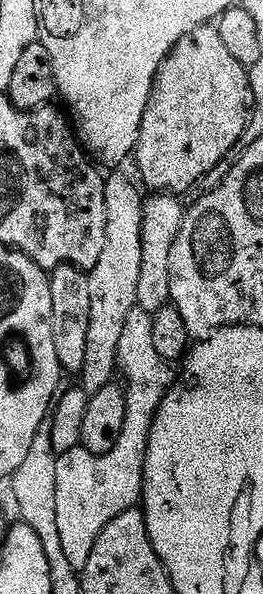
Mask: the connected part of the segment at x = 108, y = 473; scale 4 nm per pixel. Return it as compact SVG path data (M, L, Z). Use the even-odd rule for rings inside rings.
M134 309L127 317L127 325L123 325L123 333L119 336L119 353L117 354L117 365L119 368L119 375L123 380L125 388L125 401L127 403L127 417L123 421L123 433L119 433L119 441L115 445L115 449L111 449L111 453L106 455L93 455L84 449L75 451L68 451L57 457L59 468L56 470L56 520L59 525L60 544L63 545L64 556L67 557L68 564L71 565L74 571L80 573L85 570L87 560L91 558L91 549L95 545L95 541L99 541L99 533L103 533L103 529L107 529L107 525L111 525L111 521L115 517L119 517L119 513L127 513L134 510L141 503L141 486L145 480L145 458L147 457L147 449L149 448L149 438L151 437L151 425L157 416L159 405L163 401L163 397L173 385L175 378L174 372L169 372L170 364L166 360L159 357L159 352L155 349L153 338L151 337L151 321L153 320L152 314L148 311Z

